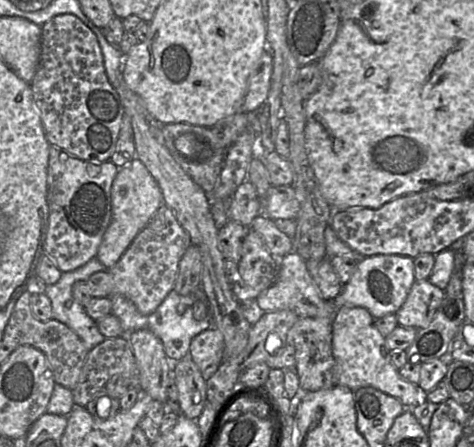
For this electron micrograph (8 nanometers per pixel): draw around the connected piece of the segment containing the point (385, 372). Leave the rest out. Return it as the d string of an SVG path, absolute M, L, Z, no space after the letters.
M342 306L337 309L332 324L332 353L335 360L335 383L352 391L373 387L400 400L406 409L412 409L423 401L425 392L406 381L395 368L385 337L374 326L374 317L362 307Z

